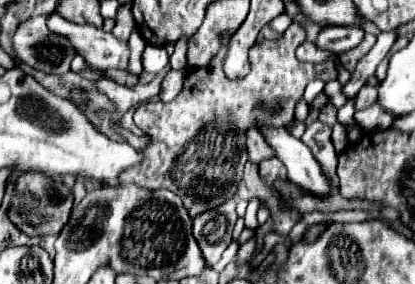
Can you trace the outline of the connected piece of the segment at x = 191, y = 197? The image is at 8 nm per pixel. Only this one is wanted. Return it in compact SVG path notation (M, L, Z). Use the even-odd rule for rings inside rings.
M294 22L282 38L256 42L250 48L250 74L230 80L223 70L230 38L223 39L218 56L208 66L188 72L182 92L172 102L146 102L136 108L134 122L152 136L152 144L144 150L146 158L140 166L120 174L120 184L138 184L146 190L172 190L184 198L192 218L236 194L242 168L248 160L244 134L254 126L254 102L262 104L262 114L272 126L286 126L294 118L294 104L302 98L310 80L320 78L326 82L336 78L332 62L304 64L296 58L296 48L306 36L302 26Z

